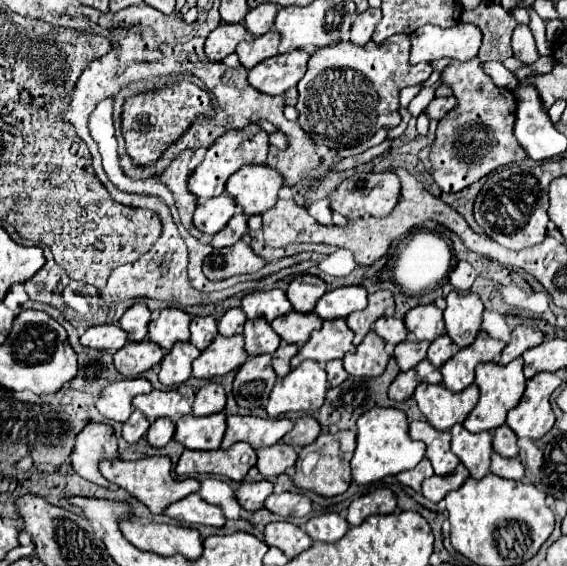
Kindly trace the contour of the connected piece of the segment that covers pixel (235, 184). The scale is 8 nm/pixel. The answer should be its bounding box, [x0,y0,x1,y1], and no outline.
[226,165,284,215]

